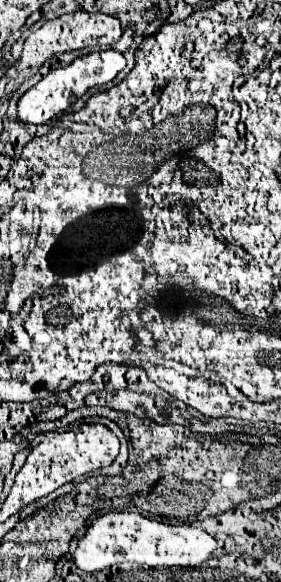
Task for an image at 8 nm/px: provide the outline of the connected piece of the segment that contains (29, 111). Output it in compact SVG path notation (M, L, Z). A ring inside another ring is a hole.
M101 50L101 52L91 52L85 56L79 56L69 66L49 72L39 84L29 88L17 102L17 116L21 122L27 122L27 124L45 124L53 116L65 112L89 88L111 82L123 68L125 68L125 58L117 50Z

